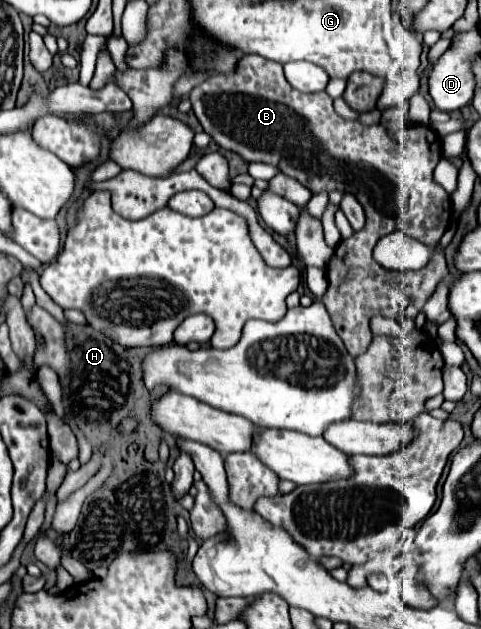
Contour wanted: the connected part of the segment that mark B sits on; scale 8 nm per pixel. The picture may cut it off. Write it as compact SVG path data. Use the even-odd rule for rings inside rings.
M245 55L239 59L239 67L231 75L213 75L211 79L203 81L197 85L191 93L191 105L195 111L195 117L203 125L205 133L211 135L211 139L237 155L241 155L245 161L263 161L271 163L281 169L281 173L297 179L305 187L309 187L313 193L319 191L333 191L341 189L345 193L353 193L359 203L365 209L365 227L361 231L355 231L349 239L343 239L327 263L327 291L323 295L323 305L327 307L333 327L337 335L343 339L349 355L357 357L367 347L371 345L371 329L369 321L375 315L383 317L393 317L395 319L395 309L387 309L387 299L389 299L389 287L385 285L389 279L397 279L403 283L403 293L415 307L423 307L427 299L435 293L437 285L451 275L447 267L447 259L443 249L439 247L439 239L447 229L447 223L451 219L451 201L447 191L433 181L433 169L441 159L441 139L431 127L421 127L421 125L409 125L405 135L403 135L403 145L397 143L391 135L381 125L371 125L363 127L359 121L345 121L333 111L333 99L325 93L299 93L293 89L285 75L283 75L283 65L277 61L263 59L259 55ZM393 231L405 231L413 239L433 247L433 257L429 261L429 269L423 269L423 273L399 273L399 271L387 271L379 263L375 263L371 251L375 243L393 233Z

